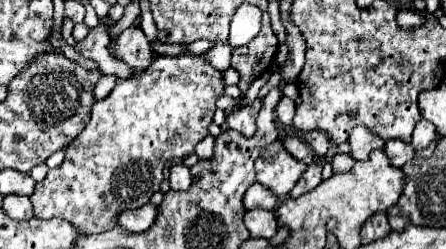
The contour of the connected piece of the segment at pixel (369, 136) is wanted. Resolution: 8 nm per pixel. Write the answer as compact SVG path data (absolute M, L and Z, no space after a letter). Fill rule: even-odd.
M357 126L351 130L349 134L349 146L351 146L351 156L355 160L367 160L371 150L379 150L383 148L383 140L379 136L375 136L373 132L369 132L365 126Z

